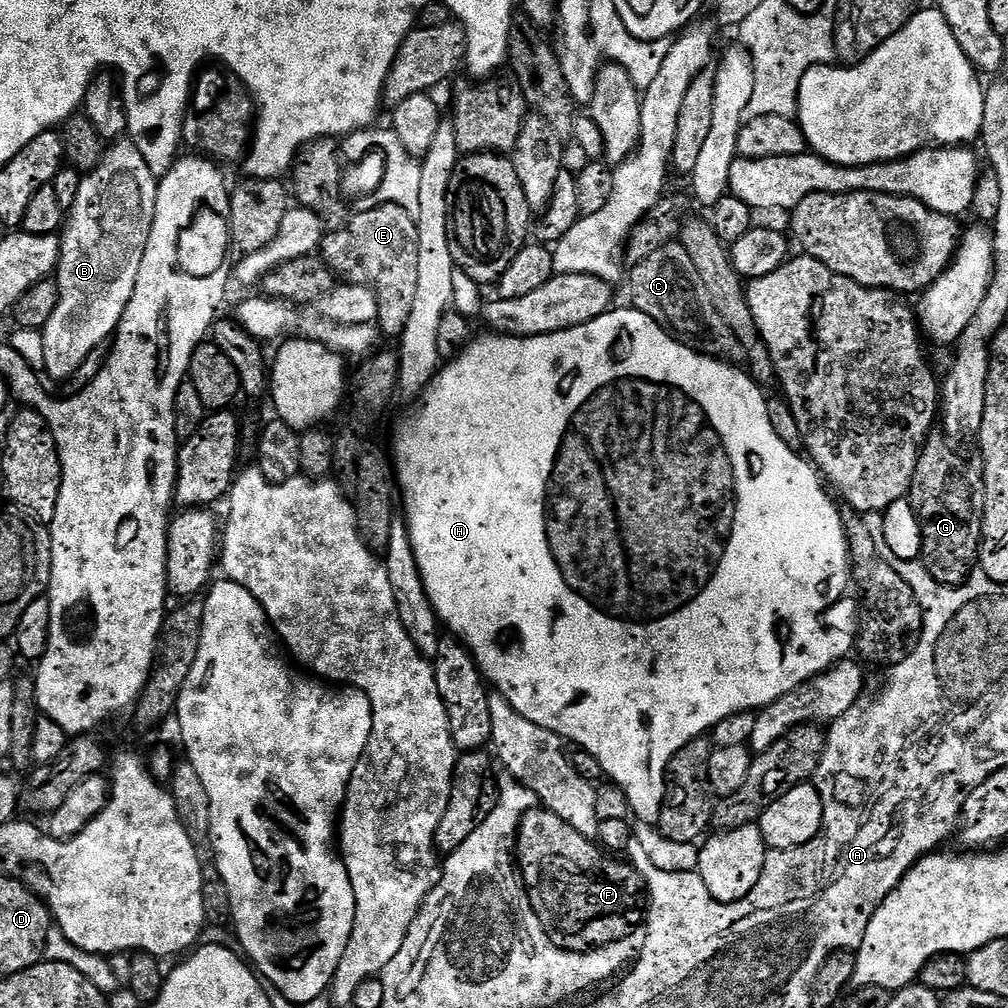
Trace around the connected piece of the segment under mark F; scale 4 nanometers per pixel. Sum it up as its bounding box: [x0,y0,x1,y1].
[514,810,646,952]

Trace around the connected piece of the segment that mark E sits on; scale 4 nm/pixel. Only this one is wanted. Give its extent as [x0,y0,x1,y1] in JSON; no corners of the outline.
[322,204,418,338]

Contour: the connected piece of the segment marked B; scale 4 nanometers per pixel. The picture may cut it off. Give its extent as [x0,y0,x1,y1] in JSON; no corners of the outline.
[42,138,158,381]

